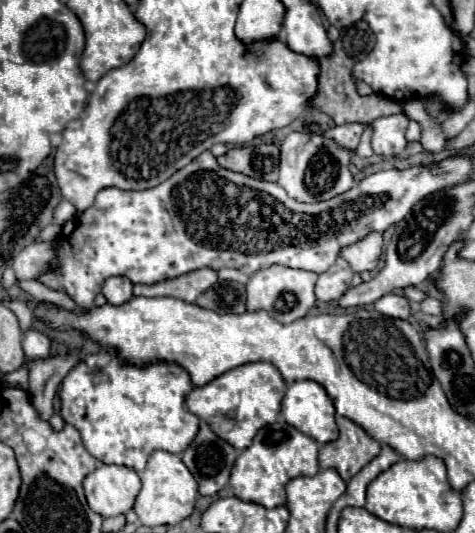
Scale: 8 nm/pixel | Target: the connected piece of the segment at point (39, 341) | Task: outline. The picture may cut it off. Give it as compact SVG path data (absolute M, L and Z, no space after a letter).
M27 330L23 334L23 352L27 358L47 358L49 356L49 336L39 330Z

